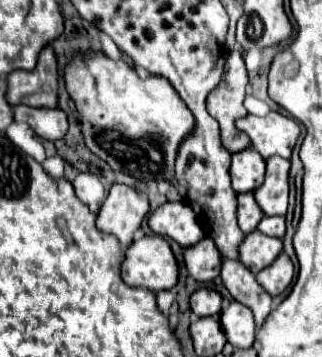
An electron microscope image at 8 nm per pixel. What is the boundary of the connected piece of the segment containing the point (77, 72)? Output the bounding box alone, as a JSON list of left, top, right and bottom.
[65,53,195,181]

